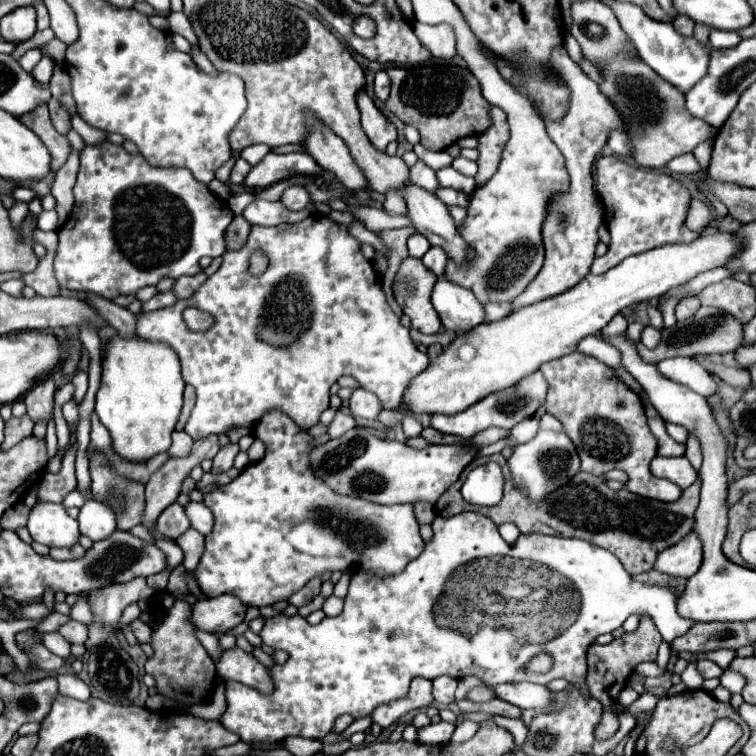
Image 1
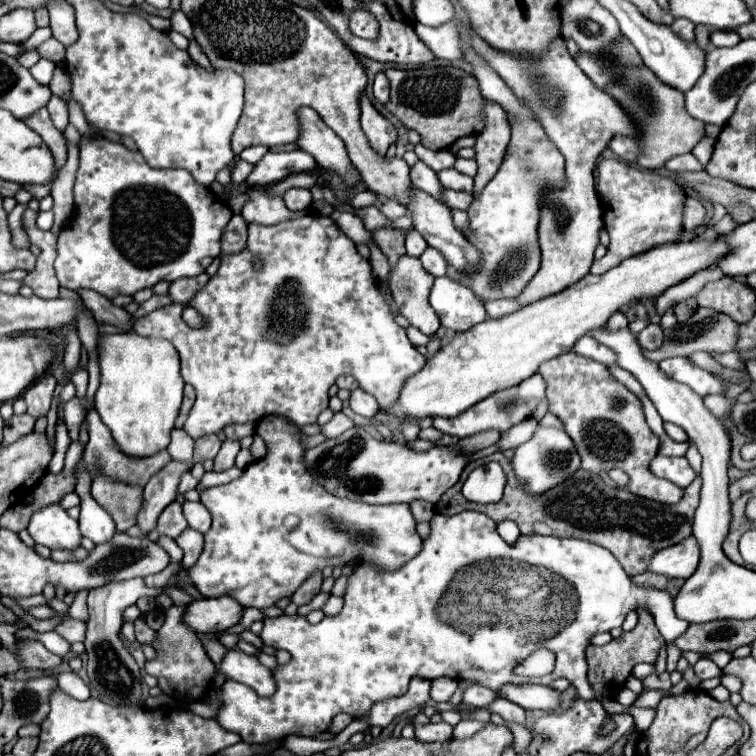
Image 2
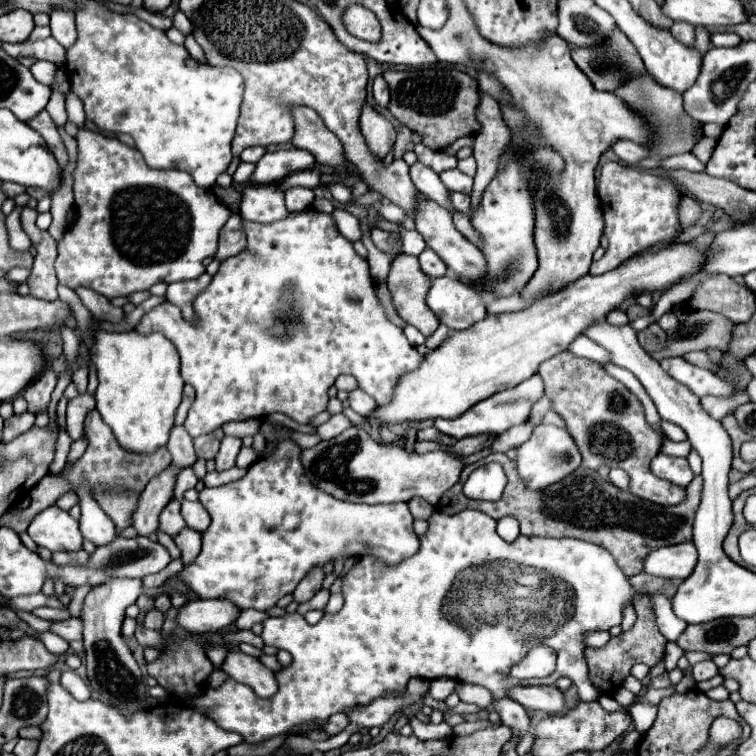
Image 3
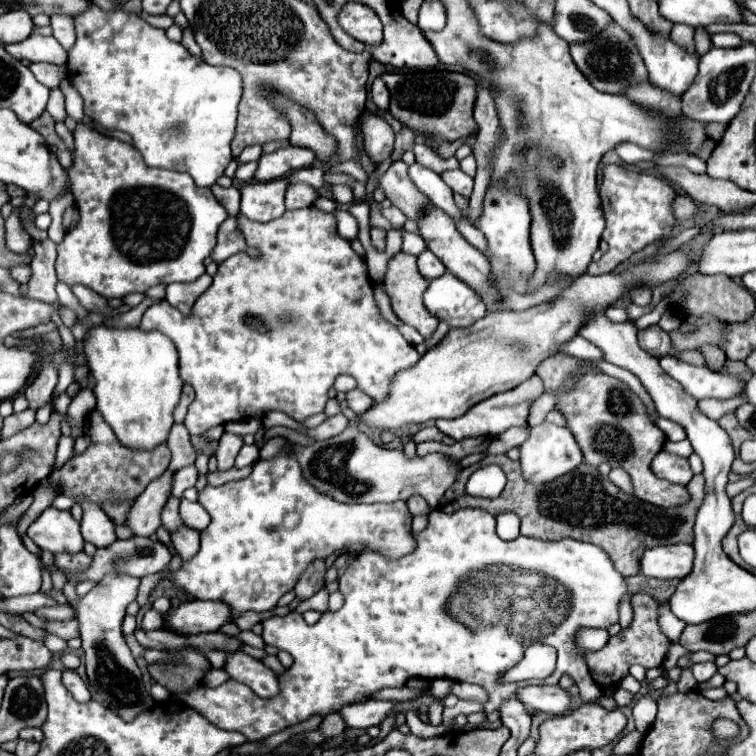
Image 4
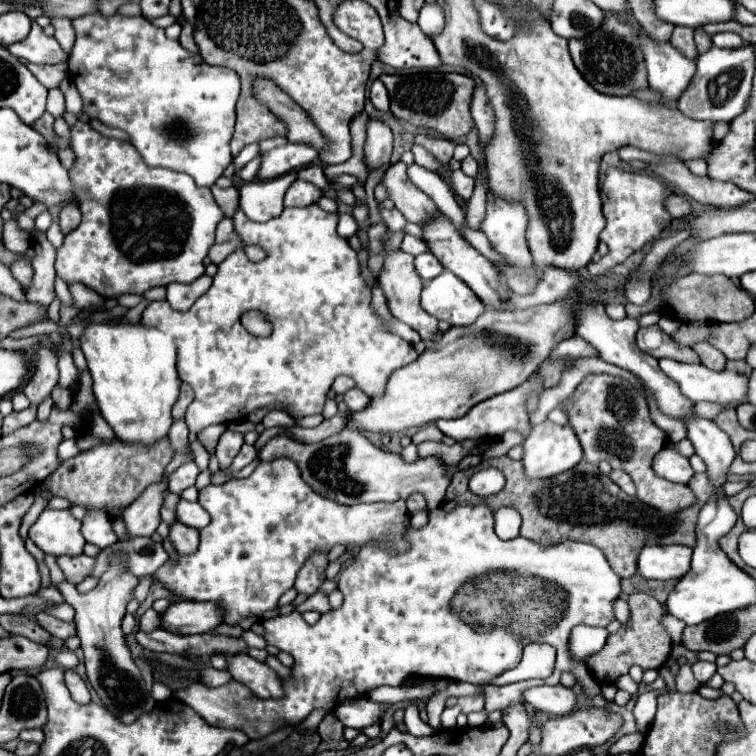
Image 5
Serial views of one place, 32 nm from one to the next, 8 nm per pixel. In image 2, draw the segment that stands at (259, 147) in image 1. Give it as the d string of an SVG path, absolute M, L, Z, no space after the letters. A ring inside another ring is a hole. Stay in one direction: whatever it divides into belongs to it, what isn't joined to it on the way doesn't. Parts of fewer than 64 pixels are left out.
M250 146L250 148L246 148L246 150L240 154L240 158L246 160L246 162L250 162L250 164L256 164L266 152L268 152L266 146Z

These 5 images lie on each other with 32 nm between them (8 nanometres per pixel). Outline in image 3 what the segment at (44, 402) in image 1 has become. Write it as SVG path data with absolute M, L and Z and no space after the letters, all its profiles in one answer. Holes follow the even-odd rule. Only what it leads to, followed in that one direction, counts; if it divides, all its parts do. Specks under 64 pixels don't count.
M46 364L44 370L42 370L42 374L40 374L40 378L38 378L34 384L26 386L24 398L26 398L26 402L28 402L28 410L30 410L30 412L36 414L36 412L48 408L48 404L50 404L50 394L52 394L52 390L54 390L54 386L56 386L56 380L58 380L56 372Z

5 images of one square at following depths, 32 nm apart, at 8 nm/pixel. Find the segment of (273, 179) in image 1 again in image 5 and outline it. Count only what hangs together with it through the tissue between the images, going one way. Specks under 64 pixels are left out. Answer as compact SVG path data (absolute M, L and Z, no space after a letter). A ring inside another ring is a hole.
M286 144L280 148L274 148L262 156L262 166L258 172L260 180L270 180L286 174L288 170L306 168L314 154L318 154L310 144Z

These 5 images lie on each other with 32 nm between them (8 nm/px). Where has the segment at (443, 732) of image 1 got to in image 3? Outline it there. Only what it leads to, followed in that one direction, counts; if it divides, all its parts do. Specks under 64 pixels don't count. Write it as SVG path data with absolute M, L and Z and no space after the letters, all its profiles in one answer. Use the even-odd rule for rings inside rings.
M408 716L408 724L412 726L414 736L420 740L440 740L444 736L452 734L452 726L442 722L442 724L422 724L416 716Z

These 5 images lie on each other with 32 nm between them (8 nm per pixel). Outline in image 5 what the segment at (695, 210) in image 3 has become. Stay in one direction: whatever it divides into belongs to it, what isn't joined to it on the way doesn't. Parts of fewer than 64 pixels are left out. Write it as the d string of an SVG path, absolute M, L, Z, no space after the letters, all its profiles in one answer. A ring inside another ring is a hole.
M670 194L668 200L664 200L664 206L666 206L668 214L670 214L674 220L682 220L684 216L690 214L690 204L688 204L688 200L684 200L682 196L676 196L676 194Z

